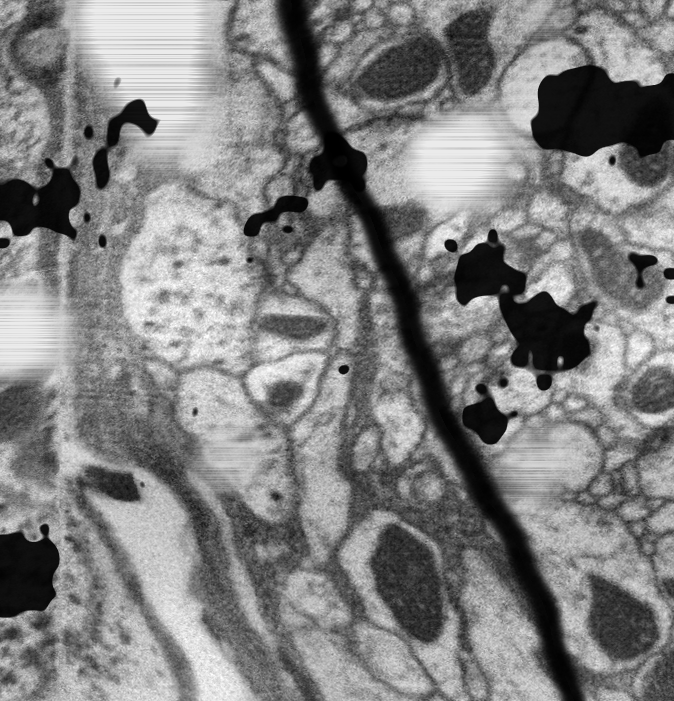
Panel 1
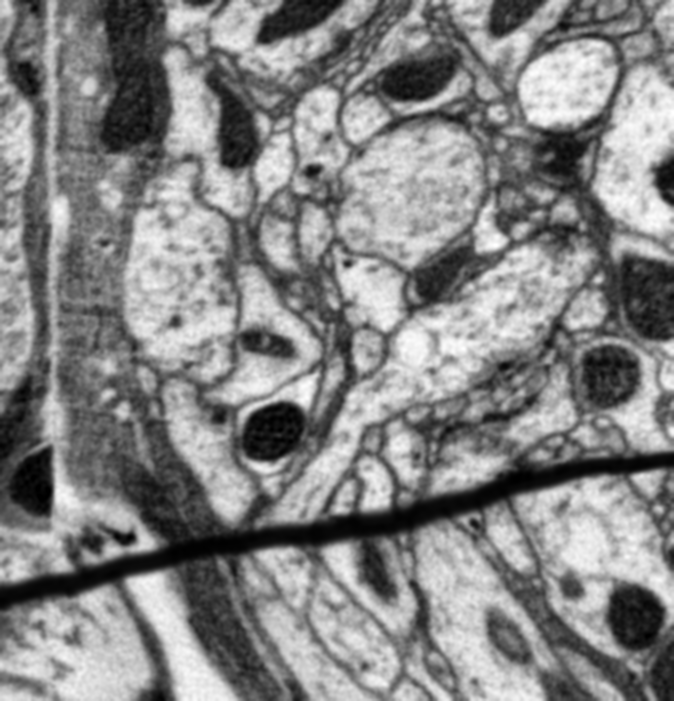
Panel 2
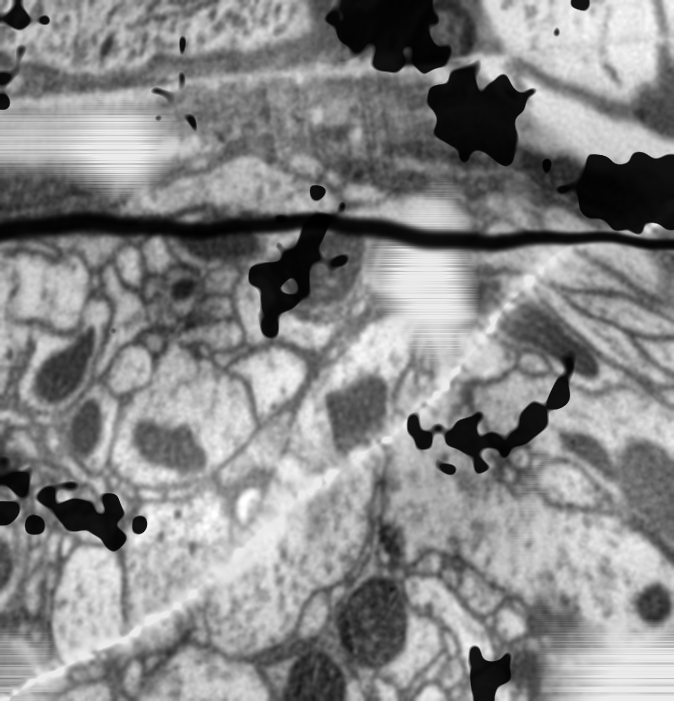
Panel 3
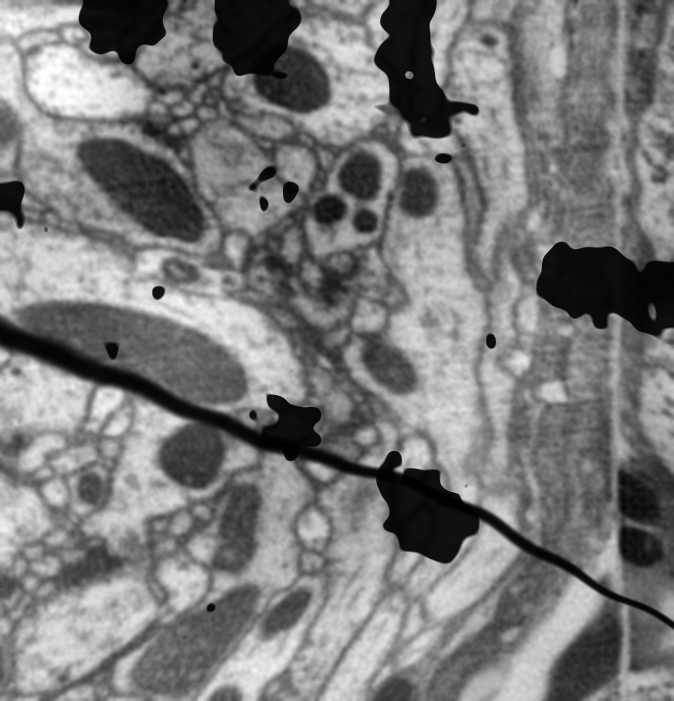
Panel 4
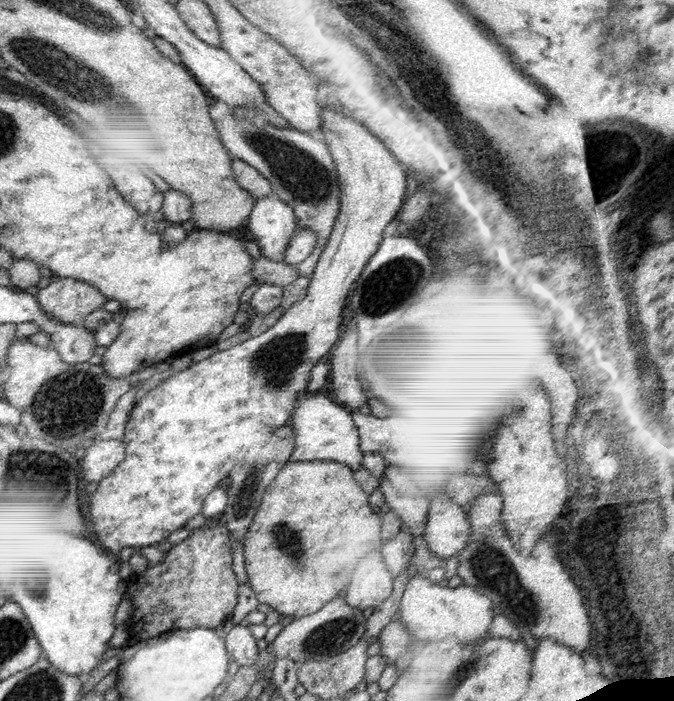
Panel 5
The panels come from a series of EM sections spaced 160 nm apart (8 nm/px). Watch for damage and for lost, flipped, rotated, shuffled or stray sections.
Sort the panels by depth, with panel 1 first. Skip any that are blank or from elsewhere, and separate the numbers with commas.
1, 2, 5, 3, 4

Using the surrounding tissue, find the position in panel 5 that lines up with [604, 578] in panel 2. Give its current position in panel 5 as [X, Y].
[26, 178]

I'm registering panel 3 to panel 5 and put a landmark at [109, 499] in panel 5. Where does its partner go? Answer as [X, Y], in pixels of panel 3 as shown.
[263, 615]

